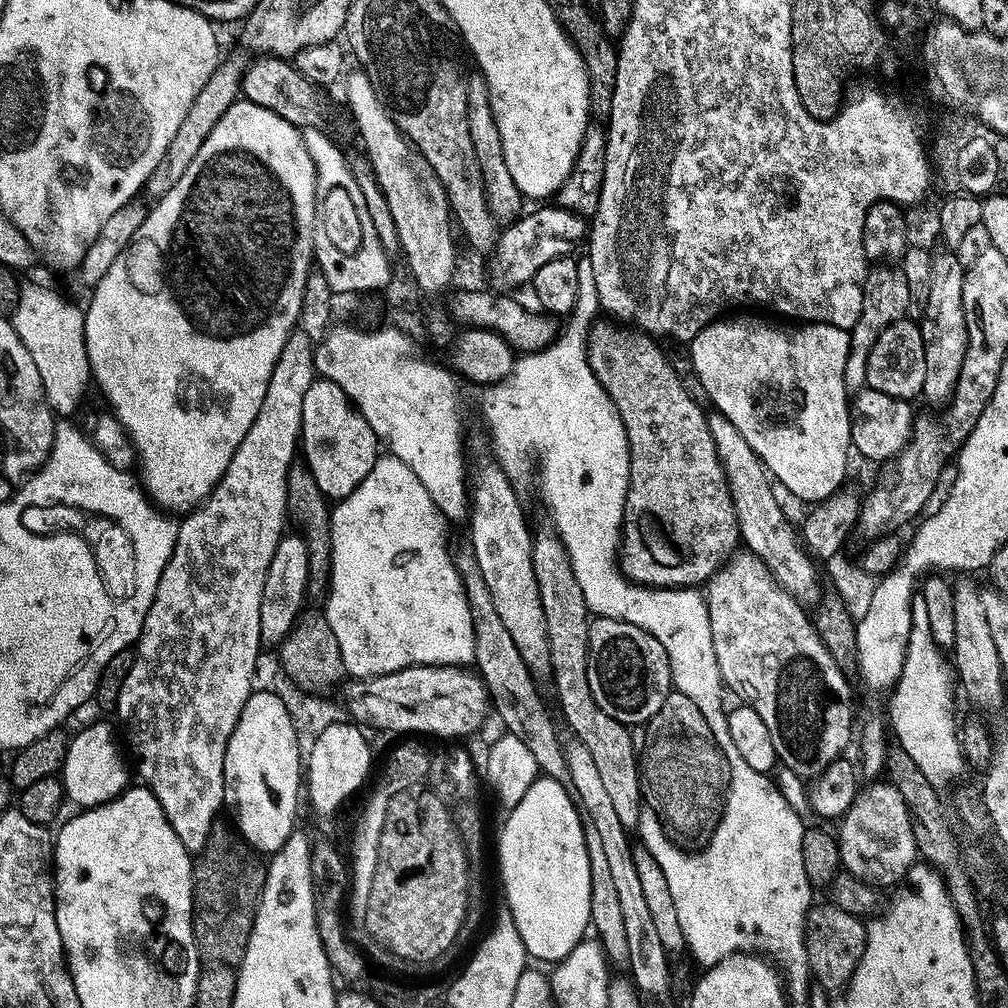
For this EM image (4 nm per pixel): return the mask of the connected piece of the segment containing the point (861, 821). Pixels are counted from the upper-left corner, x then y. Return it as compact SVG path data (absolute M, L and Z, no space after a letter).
M872 782L869 788L861 787L857 791L854 802L849 806L839 821L840 832L838 841L840 846L840 863L851 876L856 876L862 882L884 890L887 884L896 886L907 876L913 864L917 863L918 853L916 850L916 839L912 829L912 815L902 794L890 783Z

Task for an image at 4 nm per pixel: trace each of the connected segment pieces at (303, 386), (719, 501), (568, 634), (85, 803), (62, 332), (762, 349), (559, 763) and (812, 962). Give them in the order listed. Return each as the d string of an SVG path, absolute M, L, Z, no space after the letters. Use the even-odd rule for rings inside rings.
M294 330L286 338L286 344L282 346L282 354L278 354L278 362L270 374L270 382L266 386L266 398L262 398L262 410L258 410L258 418L254 418L254 426L246 430L246 438L234 450L234 458L230 458L230 466L226 466L226 474L216 483L216 488L206 499L200 503L200 507L187 513L179 521L176 530L174 550L170 554L170 562L162 570L162 578L158 582L158 590L152 593L152 605L144 619L144 625L140 631L140 639L134 645L136 657L130 666L130 674L126 674L126 682L122 691L118 693L115 715L120 715L124 723L124 732L132 743L132 752L136 755L136 768L140 771L143 787L149 788L158 798L174 834L178 834L178 842L186 846L190 854L199 854L206 846L208 835L213 824L217 823L220 807L226 804L224 798L224 759L226 758L226 746L230 742L230 734L234 734L234 726L242 714L242 706L246 706L249 696L254 691L252 679L256 676L256 659L260 656L262 645L260 643L260 611L264 601L264 587L266 586L266 574L270 570L270 562L276 553L276 547L281 536L285 535L284 519L289 519L288 510L288 471L291 470L298 456L300 444L300 427L302 426L302 402L306 398L306 390L310 390L314 379L314 343L307 334L301 330Z
M593 323L588 333L588 361L590 362L590 370L594 370L594 378L598 378L598 382L611 398L612 404L616 407L616 412L620 416L622 426L626 430L628 461L630 462L628 489L624 499L624 526L620 533L618 567L631 583L643 584L650 588L691 588L703 585L727 562L729 556L737 551L738 545L741 543L740 526L736 517L732 495L728 489L728 479L724 473L722 462L718 458L718 450L714 446L714 438L710 438L708 416L706 412L703 412L696 405L696 396L687 388L684 388L683 382L678 379L674 370L667 366L662 366L662 364L660 368L658 361L651 360L648 356L643 356L622 333L615 332L614 329L607 328L606 325L600 323Z
M545 526L544 529L537 531L532 537L532 565L534 566L534 578L538 582L538 594L542 598L542 614L546 622L546 634L548 635L548 645L550 646L550 662L552 663L550 674L556 678L556 692L560 698L560 710L564 714L565 720L572 727L571 735L575 739L581 740L586 746L586 750L590 750L590 754L594 758L594 766L598 770L598 775L602 778L602 783L606 794L610 798L610 803L614 805L614 811L618 814L618 822L627 830L632 830L640 823L640 810L642 807L642 785L640 783L640 765L638 763L638 744L632 741L629 725L618 722L614 718L610 718L610 714L606 714L606 710L602 710L602 706L598 706L598 702L592 693L592 687L588 681L588 626L590 623L590 613L586 606L586 598L582 598L582 586L578 586L578 578L574 578L574 566L570 562L570 554L566 550L566 546L561 542L560 537L556 535L551 527Z
M92 724L73 735L68 742L66 762L62 769L64 795L81 809L94 808L120 795L129 787L128 768L120 757L120 748L116 745L116 736L108 724Z
M21 283L20 300L16 303L16 311L11 313L10 323L26 346L40 374L45 399L53 413L60 418L68 418L76 408L86 384L91 379L88 351L85 348L85 309L68 300L63 300L52 288L43 288L40 284Z
M736 316L733 320L724 320L728 318L720 318L715 322L708 324L701 330L701 332L697 332L695 338L690 342L690 357L692 359L693 368L696 371L696 377L700 380L700 387L702 389L703 394L709 396L712 399L712 408L715 411L721 412L726 418L730 418L730 422L734 422L734 426L738 426L738 430L742 434L742 438L746 438L746 442L750 442L750 446L754 450L754 454L758 454L758 458L764 464L764 467L768 469L769 473L775 474L774 480L777 485L781 489L785 488L788 492L793 492L794 495L797 496L800 500L812 500L811 502L821 502L827 499L828 496L834 495L836 492L841 491L844 478L846 479L846 475L848 474L847 464L846 464L846 450L847 447L852 444L852 418L850 415L850 389L844 385L844 367L846 366L846 362L848 361L848 350L850 347L850 336L845 329L835 328L834 326L830 326L829 324L810 324L807 322L801 323L799 326L788 326L792 328L779 328L776 324L767 324L764 320L755 320L752 316Z
M470 550L456 552L454 556L456 568L460 572L460 581L464 583L464 592L468 596L468 605L472 607L472 625L476 634L475 667L480 678L488 689L494 712L500 715L507 731L530 748L534 754L539 771L556 779L565 786L571 785L572 779L566 766L564 746L561 736L556 734L552 726L552 718L536 690L534 674L526 666L522 654L518 654L518 646L514 646L514 638L510 638L510 630L502 626L502 618L498 618L498 610L494 610L494 602L490 598L490 590L478 570L478 562Z
M816 902L809 908L808 925L804 927L809 966L815 980L820 982L829 994L839 993L852 981L854 970L862 958L867 937L868 929L861 917L850 914L830 902Z

